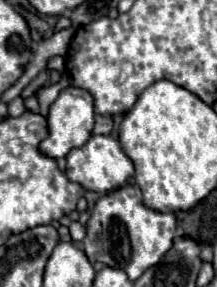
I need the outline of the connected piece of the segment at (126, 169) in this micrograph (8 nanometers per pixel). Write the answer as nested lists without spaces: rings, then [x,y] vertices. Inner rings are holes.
[[[93,134],[89,138],[89,142],[81,148],[73,148],[67,154],[67,178],[71,182],[81,184],[85,190],[93,190],[93,192],[111,192],[119,186],[123,186],[131,176],[133,176],[133,164],[131,160],[123,154],[119,140],[115,140],[113,136],[97,136]]]

